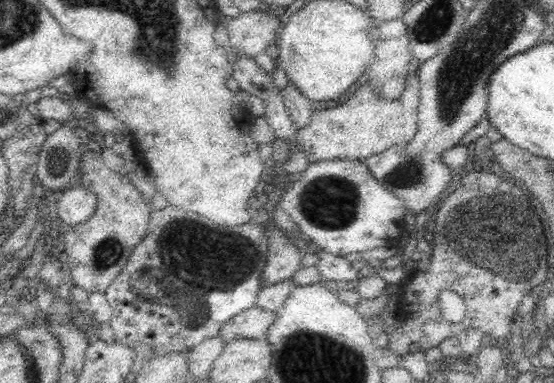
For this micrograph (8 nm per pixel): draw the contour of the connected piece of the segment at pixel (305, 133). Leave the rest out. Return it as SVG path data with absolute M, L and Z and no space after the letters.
M416 65L410 69L405 89L396 101L377 97L378 92L373 90L369 81L362 80L362 84L345 103L320 111L312 110L312 122L297 132L296 151L304 151L308 155L308 164L344 158L363 161L370 155L388 150L390 146L408 144L417 132L420 87Z

